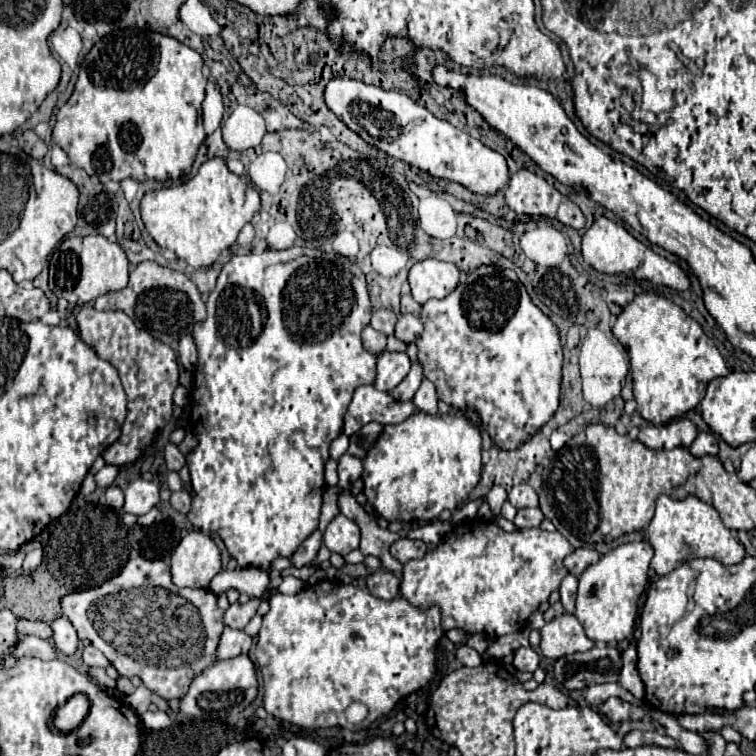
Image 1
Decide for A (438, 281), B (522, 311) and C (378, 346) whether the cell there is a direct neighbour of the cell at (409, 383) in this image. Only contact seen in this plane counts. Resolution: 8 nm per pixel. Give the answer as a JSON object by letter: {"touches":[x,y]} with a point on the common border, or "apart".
{"A":"apart","B":{"touches":[422,367]},"C":"apart"}

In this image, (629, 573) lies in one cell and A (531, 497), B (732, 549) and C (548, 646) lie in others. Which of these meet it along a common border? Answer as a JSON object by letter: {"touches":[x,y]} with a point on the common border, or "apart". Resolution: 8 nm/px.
{"A":"apart","B":{"touches":[653,553]},"C":{"touches":[584,629]}}

